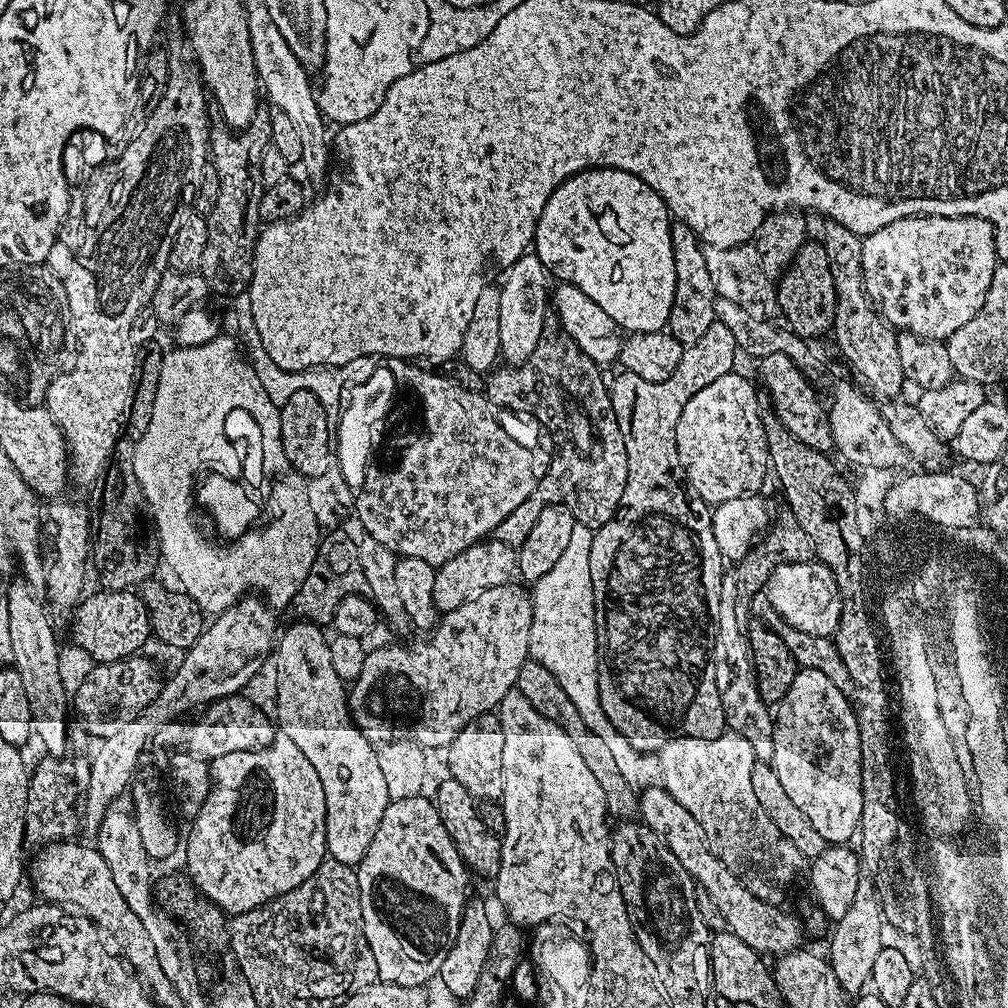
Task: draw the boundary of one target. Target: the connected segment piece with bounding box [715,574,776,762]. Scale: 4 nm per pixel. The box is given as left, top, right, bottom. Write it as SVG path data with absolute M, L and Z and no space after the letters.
M732 574L725 575L724 581L722 582L722 586L720 587L720 601L718 602L718 610L715 614L717 627L716 647L718 649L718 656L719 659L722 661L722 664L722 659L724 659L724 664L726 667L728 667L728 685L726 683L723 685L722 691L720 693L720 701L722 702L722 710L724 711L725 725L727 725L727 727L731 729L731 731L737 732L738 735L740 735L742 738L746 738L746 742L750 742L750 750L754 750L754 754L756 755L757 761L768 762L771 761L772 755L774 754L774 730L776 729L776 721L774 719L773 709L770 707L770 705L767 704L766 701L764 701L764 699L762 698L762 694L760 693L760 691L758 690L758 686L756 685L756 668L752 665L752 651L748 646L748 637L740 628L737 621L737 615L734 614L735 598L737 597L737 595L737 583L735 581L734 576Z

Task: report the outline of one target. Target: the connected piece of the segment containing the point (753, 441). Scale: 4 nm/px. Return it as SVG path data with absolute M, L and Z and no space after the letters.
M733 370L715 382L702 386L702 390L698 390L698 394L694 394L690 402L686 402L682 418L678 418L676 445L684 467L684 479L689 489L708 506L759 493L759 488L764 484L764 475L769 475L770 472L766 434L758 410L758 388L738 373L739 371Z

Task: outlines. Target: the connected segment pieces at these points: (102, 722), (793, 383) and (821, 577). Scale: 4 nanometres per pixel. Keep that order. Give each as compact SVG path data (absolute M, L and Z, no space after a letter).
M144 654L129 656L126 660L110 662L109 664L93 663L92 669L85 674L77 686L76 692L71 697L70 704L74 709L74 716L84 723L84 728L92 736L97 736L97 741L103 742L118 734L138 718L141 712L158 698L162 687L162 676L152 669L150 661Z
M772 354L759 361L760 380L764 383L763 391L772 399L772 409L778 414L782 426L798 438L798 442L806 442L819 452L831 453L833 451L833 442L831 436L831 426L828 421L828 408L825 401L820 401L820 396L816 393L816 388L811 379L805 376L803 370L791 361L785 354Z
M809 562L807 564L779 564L773 567L772 574L767 580L766 591L774 610L790 622L798 630L806 630L806 634L818 634L819 636L833 637L841 620L841 594L838 590L837 580L833 572L824 564Z

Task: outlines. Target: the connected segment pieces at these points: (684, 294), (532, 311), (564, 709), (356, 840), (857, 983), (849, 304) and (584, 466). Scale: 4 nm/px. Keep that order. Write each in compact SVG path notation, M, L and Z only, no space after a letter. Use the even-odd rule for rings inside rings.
M681 220L671 221L670 246L674 250L674 302L670 306L670 318L666 331L678 342L691 346L710 330L712 324L717 323L715 316L715 302L717 294L713 279L710 278L709 267L706 266L705 245L700 243L694 230L686 226Z
M529 250L508 267L503 280L504 284L499 285L502 298L502 314L498 318L500 360L508 366L521 365L534 353L538 338L542 337L544 319L550 312L550 288L547 288L550 273L535 251Z
M529 658L519 670L514 688L515 691L521 692L526 702L530 702L530 706L534 706L534 710L538 710L538 714L542 714L542 718L550 718L550 722L554 722L554 726L558 726L562 734L570 734L578 754L582 754L582 762L586 762L590 774L594 774L598 786L602 786L602 798L608 807L609 817L613 821L634 818L636 820L640 811L640 797L637 789L632 788L630 782L626 782L626 778L622 778L612 751L602 743L602 738L598 738L598 734L594 734L594 730L590 730L590 726L586 726L582 714L578 714L578 709L574 707L574 702L570 702L566 690L562 690L562 682L558 682L558 678L554 678L554 674L546 670L546 666Z
M295 622L285 630L284 636L279 637L278 647L274 652L274 664L276 660L276 716L274 720L282 729L282 735L290 738L290 742L294 742L294 746L298 746L298 750L302 750L302 754L306 754L306 759L310 762L310 766L314 766L314 770L318 770L318 778L322 778L322 790L326 794L326 842L328 843L327 855L331 859L350 864L359 865L360 859L366 854L366 850L370 850L370 842L374 842L374 834L378 830L378 824L382 822L382 814L389 804L388 791L386 790L386 778L382 774L382 766L377 749L372 741L367 740L363 732L356 727L352 713L348 706L348 692L346 691L346 682L342 678L338 678L337 672L334 671L334 665L330 663L330 646L328 645L329 637L324 636L325 629L319 624L311 622Z
M862 878L858 882L858 890L854 894L854 902L850 906L850 910L846 910L846 914L842 914L842 918L835 921L833 928L836 929L832 932L830 963L834 970L834 978L838 978L844 992L849 994L863 993L866 985L872 979L874 958L878 958L882 947L880 935L882 938L886 932L878 888L872 885L868 878Z
M835 222L825 224L828 225L824 228L822 243L826 250L826 258L830 258L830 274L834 274L836 291L836 309L831 335L836 336L836 344L840 347L845 362L873 388L873 393L880 397L883 392L892 392L892 360L896 360L898 332L872 307L864 289L863 239L841 224Z
M601 436L598 438L598 451L595 455L577 450L569 451L554 457L547 465L552 471L552 476L556 476L556 480L560 480L564 472L568 472L568 484L560 484L560 492L568 492L568 496L564 496L564 505L568 507L577 524L593 530L606 526L606 522L610 522L610 518L614 518L614 514L619 510L622 494L626 490L626 438ZM593 460L596 464L592 464ZM588 468L592 468L592 472L588 472Z

